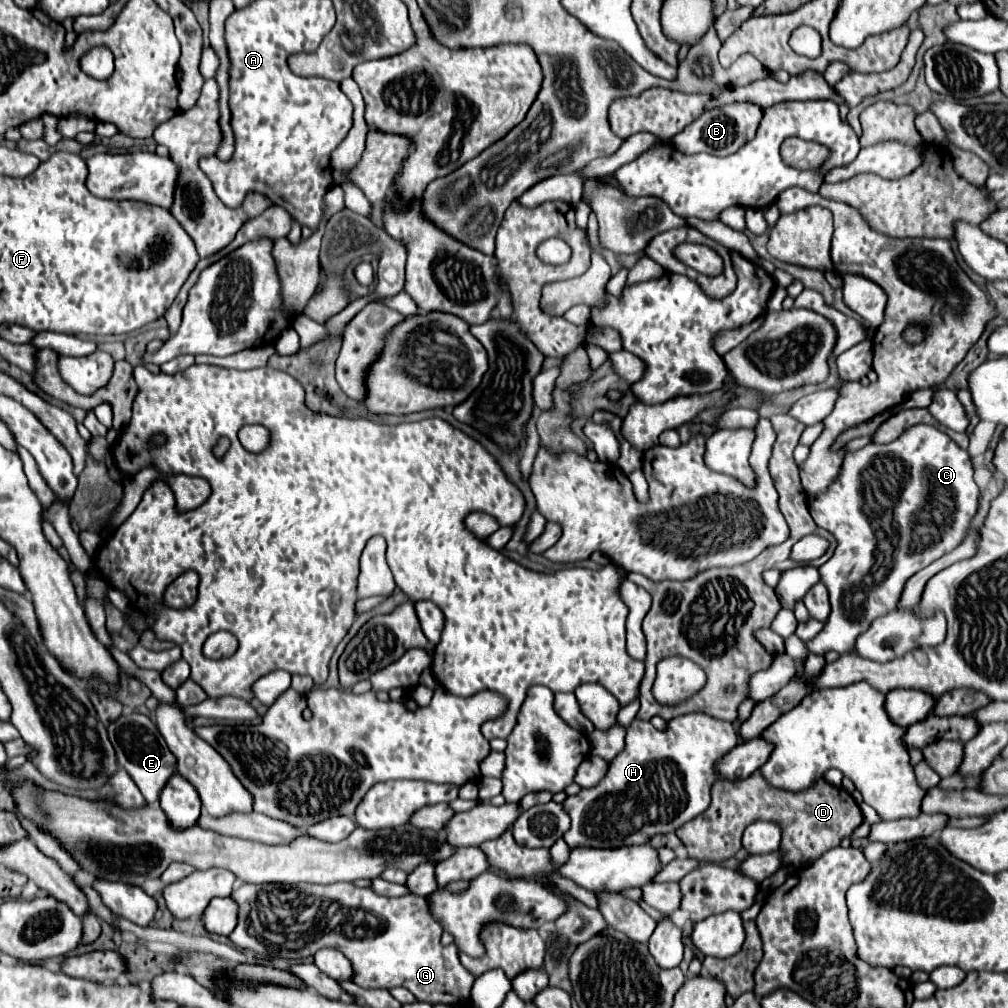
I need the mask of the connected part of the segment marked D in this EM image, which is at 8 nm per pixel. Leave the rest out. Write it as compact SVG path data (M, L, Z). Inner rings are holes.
M759 773L745 781L717 781L711 787L713 801L705 813L679 827L675 833L689 851L689 857L701 863L721 863L741 849L743 829L753 821L771 821L781 827L781 851L785 853L785 867L805 869L821 853L841 845L863 823L863 813L855 799L841 787L829 785L825 779L817 781L805 793L785 793L769 789Z

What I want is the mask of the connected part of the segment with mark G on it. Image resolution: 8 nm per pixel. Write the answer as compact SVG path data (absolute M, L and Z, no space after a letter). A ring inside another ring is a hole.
M245 883L239 889L231 893L233 901L237 903L237 927L229 935L235 947L239 949L249 949L261 957L267 959L295 959L295 953L305 953L303 957L315 955L319 949L325 949L329 945L335 945L353 965L355 977L353 981L359 987L369 987L369 989L393 989L393 987L407 987L419 1001L425 1003L445 1003L445 1005L455 1005L459 1001L469 999L469 991L473 985L473 975L461 965L459 953L455 945L441 945L441 927L425 913L425 897L417 895L403 895L403 897L381 897L373 893L369 887L361 889L351 883L331 883L331 885L319 885L319 883L301 883L301 885L275 885L275 883L265 883L265 885L253 885ZM249 929L257 929L257 939L251 935ZM265 933L277 933L281 935L281 945L269 943L267 939L271 935ZM295 939L293 945L297 949L283 949L283 945Z

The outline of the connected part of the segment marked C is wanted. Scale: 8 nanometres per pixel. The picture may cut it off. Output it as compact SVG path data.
M913 425L891 443L869 443L867 447L849 453L837 481L829 487L829 493L817 497L811 505L811 517L837 539L837 549L833 557L819 567L821 581L829 589L831 615L825 629L807 643L809 653L823 655L831 649L837 653L853 651L855 639L869 629L873 619L897 607L905 581L921 567L927 567L953 551L965 539L969 523L977 513L977 499L979 487L973 479L969 453L931 425Z

